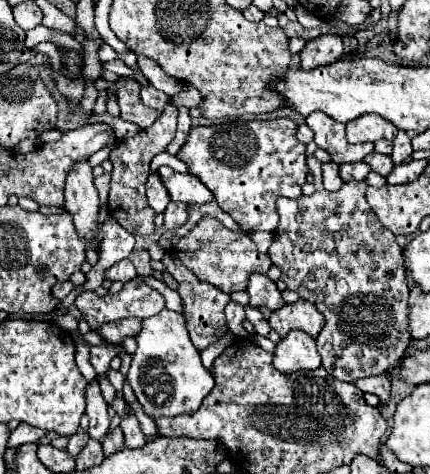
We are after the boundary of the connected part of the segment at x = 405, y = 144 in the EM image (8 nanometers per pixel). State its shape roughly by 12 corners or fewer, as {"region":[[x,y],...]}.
{"region":[[405,132],[393,140],[391,160],[395,166],[411,156],[411,140]]}

